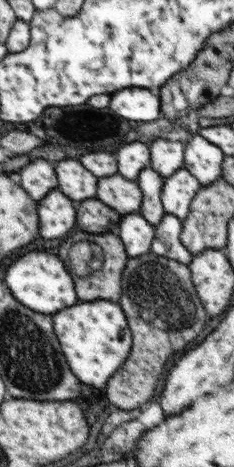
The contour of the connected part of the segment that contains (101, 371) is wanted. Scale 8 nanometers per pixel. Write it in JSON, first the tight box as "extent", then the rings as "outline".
{"extent":[53,300,131,388],"outline":[[[107,300],[81,302],[53,314],[53,328],[73,374],[83,384],[95,388],[103,388],[131,352],[131,330],[127,326],[127,318],[119,304]]]}

